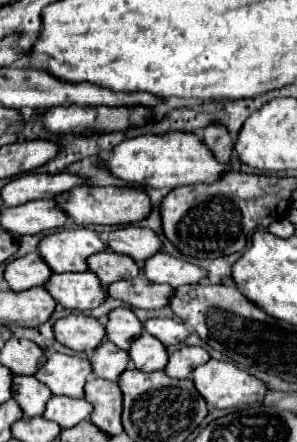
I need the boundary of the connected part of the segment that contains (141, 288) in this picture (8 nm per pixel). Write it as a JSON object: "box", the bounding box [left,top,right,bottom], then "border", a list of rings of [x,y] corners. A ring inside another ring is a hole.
{"box":[108,277,174,309],"border":[[[136,277],[136,279],[116,281],[108,285],[108,293],[110,297],[120,299],[130,307],[160,309],[160,307],[168,307],[170,295],[174,295],[174,289],[170,289],[168,285],[150,283],[148,279]]]}

